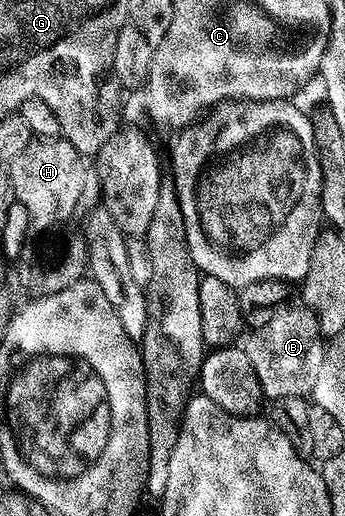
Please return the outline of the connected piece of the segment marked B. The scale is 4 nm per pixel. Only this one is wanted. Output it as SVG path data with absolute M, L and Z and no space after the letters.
M292 302L275 309L265 324L257 324L251 331L243 337L242 347L246 358L250 358L250 366L254 366L254 374L258 374L261 393L269 401L291 396L307 397L314 390L326 347L318 318L303 303Z

